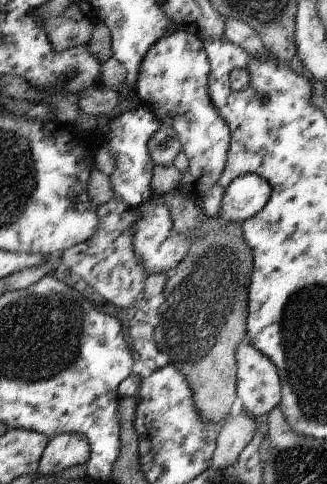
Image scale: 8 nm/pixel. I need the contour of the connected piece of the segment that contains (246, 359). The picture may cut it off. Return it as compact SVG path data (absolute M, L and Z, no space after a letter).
M249 341L243 342L236 351L237 372L236 393L237 405L247 411L253 418L265 415L279 405L283 399L283 382L276 364Z

